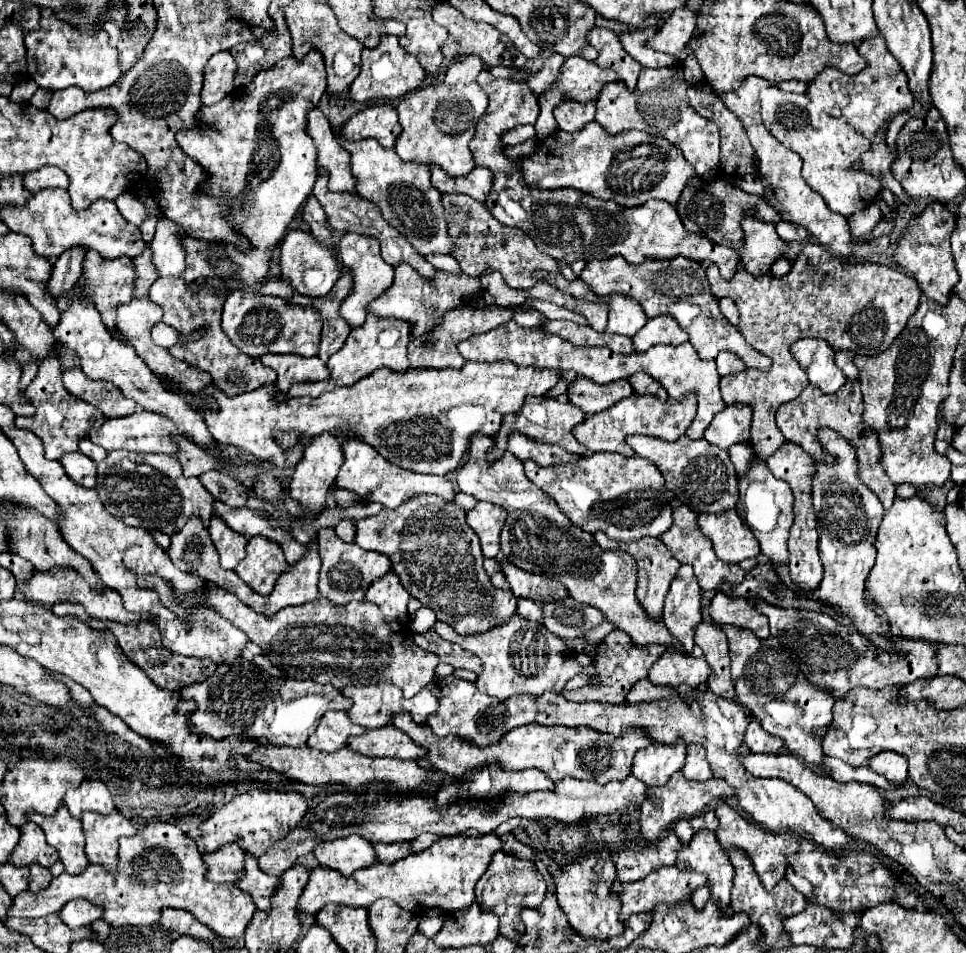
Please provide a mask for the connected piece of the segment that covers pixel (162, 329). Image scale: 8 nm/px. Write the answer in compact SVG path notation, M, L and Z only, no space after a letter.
M156 323L156 325L152 327L152 341L154 341L156 345L160 345L160 347L170 347L170 345L174 345L174 343L176 343L176 337L178 337L178 333L176 333L176 329L172 329L170 325Z

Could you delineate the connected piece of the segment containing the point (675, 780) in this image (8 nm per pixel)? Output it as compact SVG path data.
M678 771L670 781L668 785L662 785L660 789L650 789L648 787L648 797L652 799L660 799L662 803L656 807L652 801L644 801L642 809L640 809L640 833L644 837L646 843L654 843L666 829L668 825L676 823L678 819L688 819L688 817L694 817L694 815L700 815L704 813L706 809L710 809L710 805L726 799L732 791L728 791L728 787L724 785L724 781L720 779L708 779L708 781L688 781L684 779L684 775Z

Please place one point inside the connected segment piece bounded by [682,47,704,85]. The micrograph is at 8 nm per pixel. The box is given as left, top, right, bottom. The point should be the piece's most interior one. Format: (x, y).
(693, 74)

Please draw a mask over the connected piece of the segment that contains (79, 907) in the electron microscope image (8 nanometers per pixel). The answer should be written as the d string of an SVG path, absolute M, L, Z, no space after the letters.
M72 899L68 901L62 909L60 909L60 919L70 925L72 929L84 927L84 925L92 925L96 919L100 919L104 913L104 909L100 905L92 905L86 899Z

